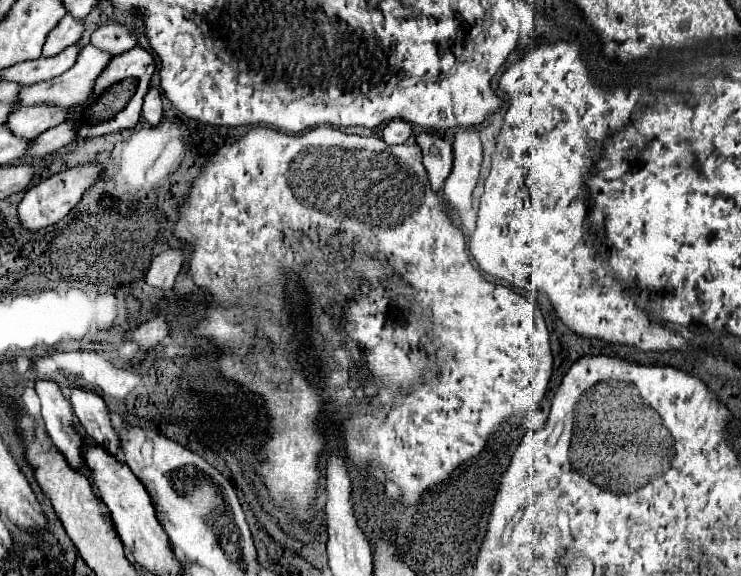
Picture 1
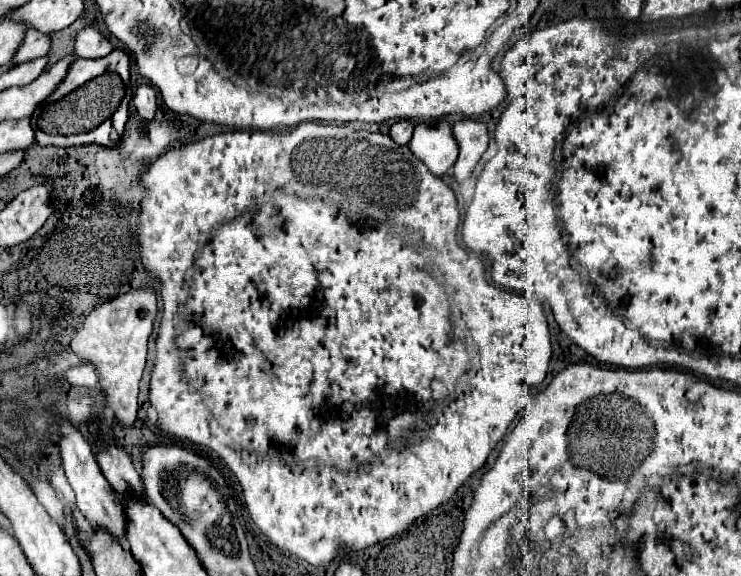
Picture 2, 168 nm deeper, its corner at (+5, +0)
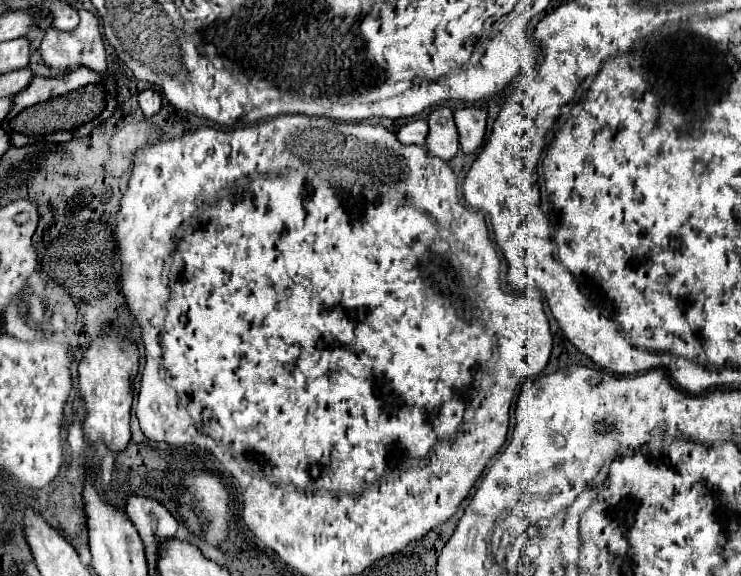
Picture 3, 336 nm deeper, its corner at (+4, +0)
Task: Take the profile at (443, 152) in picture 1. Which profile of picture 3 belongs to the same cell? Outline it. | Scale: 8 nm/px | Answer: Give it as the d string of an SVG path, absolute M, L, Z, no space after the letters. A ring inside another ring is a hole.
M442 106L430 114L426 150L430 156L440 158L444 162L448 162L456 156L456 152L458 152L458 130L456 130L450 108Z

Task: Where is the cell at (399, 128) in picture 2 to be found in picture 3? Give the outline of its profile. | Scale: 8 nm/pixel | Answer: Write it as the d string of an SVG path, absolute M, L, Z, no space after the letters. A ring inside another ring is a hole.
M412 120L406 126L402 126L396 136L398 136L400 144L406 144L406 146L416 144L416 146L420 146L420 144L424 144L426 134L428 134L426 120Z

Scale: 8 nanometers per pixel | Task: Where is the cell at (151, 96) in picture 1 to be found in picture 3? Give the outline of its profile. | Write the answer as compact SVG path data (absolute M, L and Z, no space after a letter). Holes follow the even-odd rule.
M144 90L140 96L138 96L138 102L140 102L140 108L144 112L144 116L154 116L158 110L160 110L160 104L162 104L162 98L156 90Z

